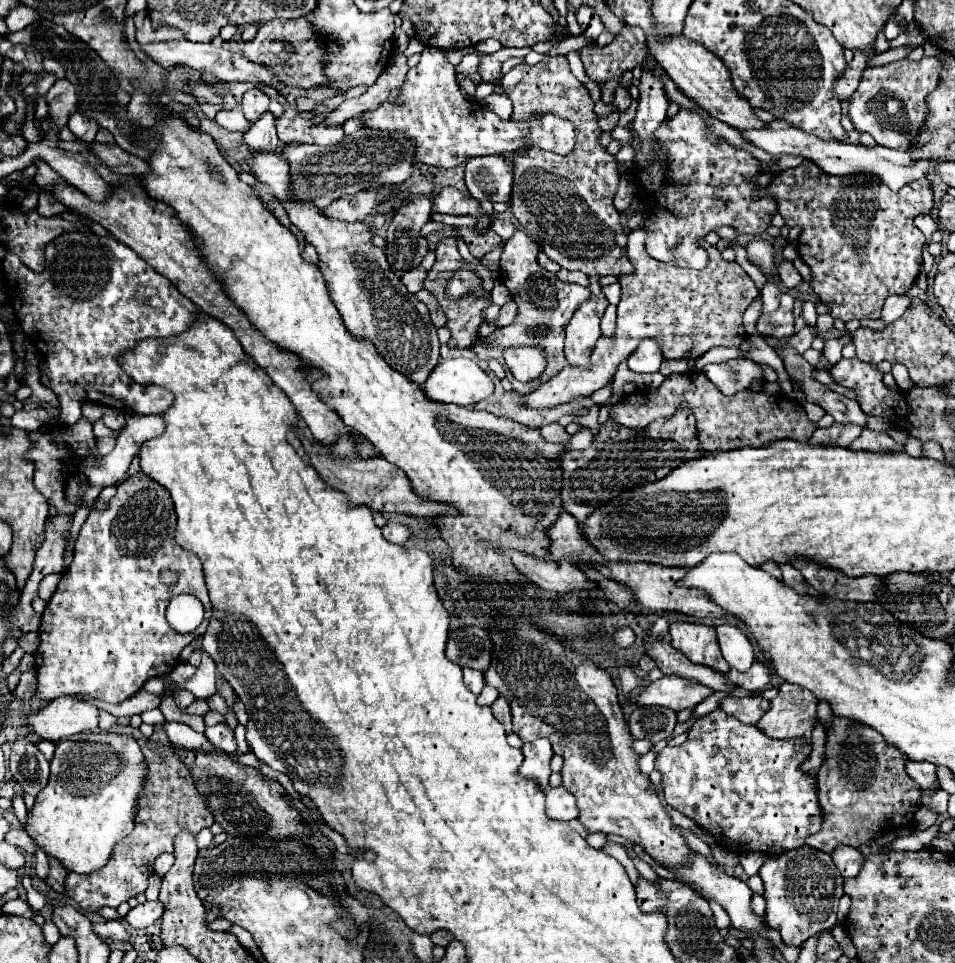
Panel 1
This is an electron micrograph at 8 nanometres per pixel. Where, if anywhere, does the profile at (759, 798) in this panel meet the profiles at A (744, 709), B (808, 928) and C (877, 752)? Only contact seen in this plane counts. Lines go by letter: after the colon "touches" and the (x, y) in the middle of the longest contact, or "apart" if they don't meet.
A: touches (735, 717)
B: touches (785, 851)
C: touches (821, 812)

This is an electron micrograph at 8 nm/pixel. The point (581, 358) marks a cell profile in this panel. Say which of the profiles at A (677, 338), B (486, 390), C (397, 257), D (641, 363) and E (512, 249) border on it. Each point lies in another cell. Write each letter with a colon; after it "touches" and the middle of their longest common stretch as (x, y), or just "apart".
A: touches (588, 358)
B: apart
C: apart
D: apart
E: touches (568, 322)

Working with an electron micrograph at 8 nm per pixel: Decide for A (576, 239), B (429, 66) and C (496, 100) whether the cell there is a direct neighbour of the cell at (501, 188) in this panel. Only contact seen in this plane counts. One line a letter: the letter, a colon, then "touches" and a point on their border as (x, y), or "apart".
A: touches (512, 178)
B: touches (487, 155)
C: apart

